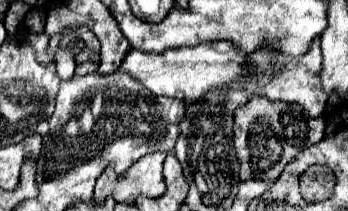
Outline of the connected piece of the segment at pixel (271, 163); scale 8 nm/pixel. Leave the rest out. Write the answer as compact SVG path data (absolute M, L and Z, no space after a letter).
M252 96L248 104L234 114L234 144L240 160L240 180L274 182L284 166L308 146L308 112L290 102L272 102L264 96Z

